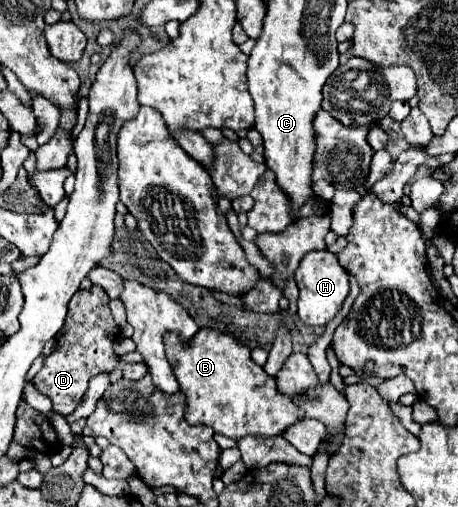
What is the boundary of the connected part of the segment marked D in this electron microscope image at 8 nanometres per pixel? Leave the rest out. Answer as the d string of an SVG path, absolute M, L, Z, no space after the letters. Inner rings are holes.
M93 286L91 290L79 290L69 302L63 330L55 336L55 350L45 358L45 364L33 382L39 392L51 398L55 412L63 416L75 412L85 396L89 378L99 374L99 346L101 342L113 344L113 338L105 338L105 326L117 326L109 310L109 296L99 286Z

